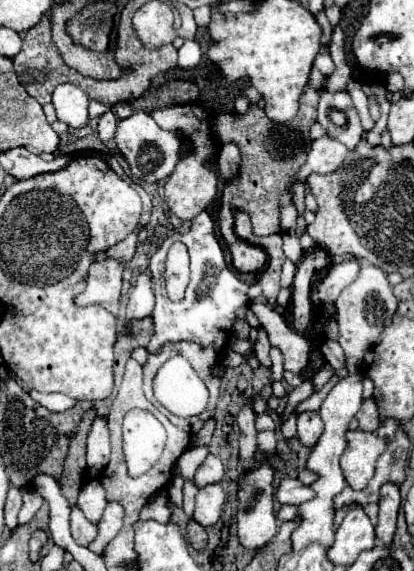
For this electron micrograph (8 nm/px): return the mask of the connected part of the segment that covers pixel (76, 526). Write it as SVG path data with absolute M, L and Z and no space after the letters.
M72 507L72 519L70 521L72 521L72 537L76 539L78 545L88 545L90 541L96 539L96 533L98 533L96 523L88 521L78 507Z

